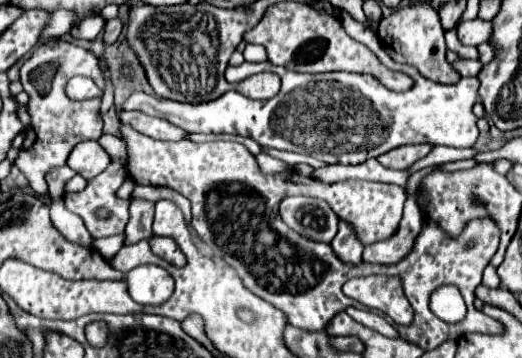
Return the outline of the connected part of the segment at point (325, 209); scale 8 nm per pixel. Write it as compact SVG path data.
M305 195L287 197L281 201L279 213L285 223L293 227L293 231L305 235L307 239L319 239L323 243L329 243L337 233L339 217L323 199Z

